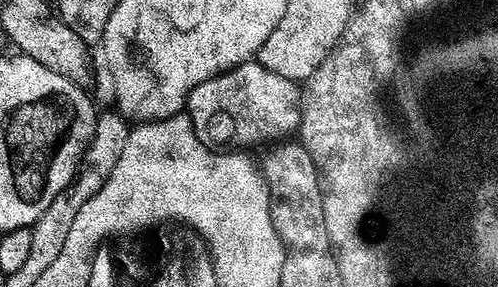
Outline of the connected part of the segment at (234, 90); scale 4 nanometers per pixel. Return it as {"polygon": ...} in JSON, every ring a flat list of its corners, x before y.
{"polygon":[[248,62,193,86,185,111,197,133,210,126,211,115,223,115,231,123,241,143,255,144,258,140,271,142,298,129,299,93,296,81,281,78,265,70,258,62]]}

